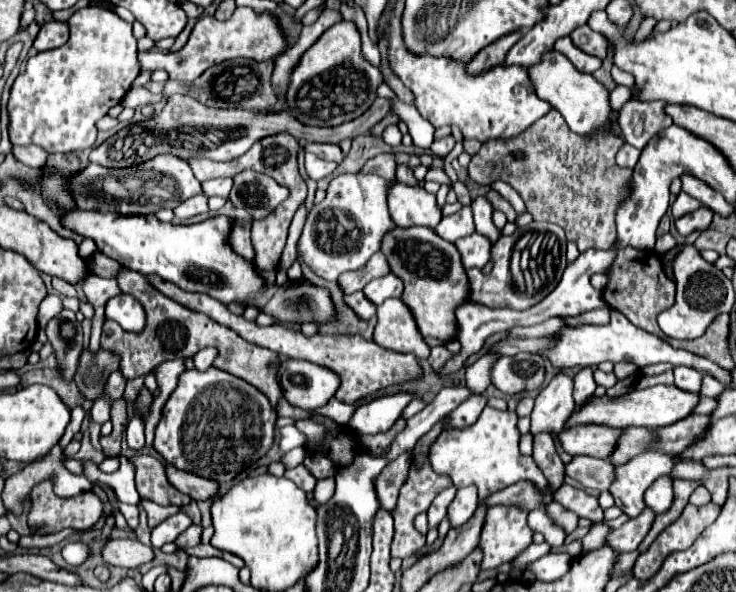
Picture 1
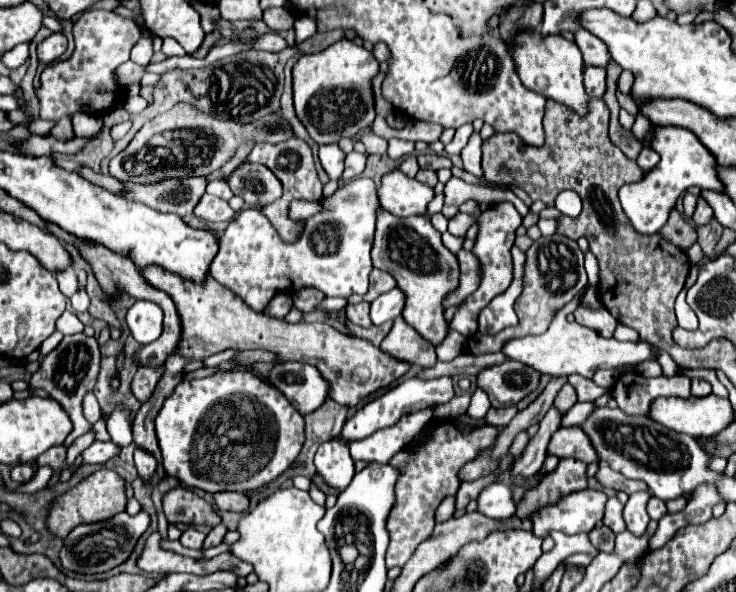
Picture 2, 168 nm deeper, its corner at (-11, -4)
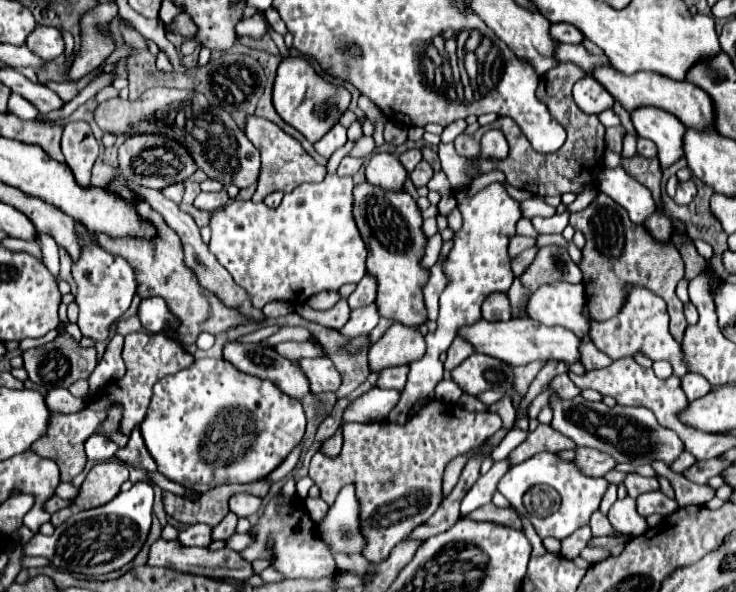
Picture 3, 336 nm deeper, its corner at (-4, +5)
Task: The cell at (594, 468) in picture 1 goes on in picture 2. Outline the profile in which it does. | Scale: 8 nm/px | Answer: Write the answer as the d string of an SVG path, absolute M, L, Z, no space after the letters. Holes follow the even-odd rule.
M599 462L599 470L595 474L597 482L601 482L603 486L609 486L613 490L623 490L627 494L633 494L633 492L639 492L639 490L647 490L647 484L639 482L639 480L629 480L629 478L623 478L619 472L611 470L607 464Z

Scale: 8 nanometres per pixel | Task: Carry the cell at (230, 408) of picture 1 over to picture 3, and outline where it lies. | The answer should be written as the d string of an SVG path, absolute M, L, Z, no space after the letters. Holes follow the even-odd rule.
M198 359L192 367L188 369L182 369L174 375L168 375L164 379L160 379L156 385L154 385L154 395L152 395L152 401L148 405L148 413L146 413L146 419L144 423L140 425L140 433L142 433L142 439L152 455L152 459L156 461L158 465L158 471L168 477L170 481L176 481L180 483L182 487L186 489L192 489L196 493L206 493L218 485L230 485L230 483L254 483L254 481L260 481L264 477L268 477L288 455L290 451L302 441L304 437L304 431L306 431L306 415L304 415L304 407L298 399L292 399L288 395L284 395L278 387L274 387L270 381L264 381L264 379L258 379L258 377L252 377L248 373L242 373L238 371L232 363L224 361L224 359Z

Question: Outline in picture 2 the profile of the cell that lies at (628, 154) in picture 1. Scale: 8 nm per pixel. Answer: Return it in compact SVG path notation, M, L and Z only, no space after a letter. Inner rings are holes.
M643 148L641 150L641 154L637 156L637 164L647 172L647 170L651 170L655 164L659 162L659 154L657 152L653 152L651 148Z

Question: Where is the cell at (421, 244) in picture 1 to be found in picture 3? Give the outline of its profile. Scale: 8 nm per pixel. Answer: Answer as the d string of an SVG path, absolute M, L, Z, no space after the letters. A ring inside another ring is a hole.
M370 183L354 187L354 219L368 247L366 273L378 283L376 307L380 317L394 319L408 327L420 327L426 321L422 287L428 281L428 269L420 267L426 237L422 233L422 215L408 191L384 191Z

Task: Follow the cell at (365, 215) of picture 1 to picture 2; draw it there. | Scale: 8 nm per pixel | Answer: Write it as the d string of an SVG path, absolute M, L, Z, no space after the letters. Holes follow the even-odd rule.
M359 176L359 178L339 186L333 196L323 200L323 212L305 220L305 232L301 234L301 238L295 244L283 244L283 240L279 240L275 228L267 220L267 216L259 208L241 210L229 222L227 230L223 232L223 236L219 240L219 252L217 252L209 272L219 284L229 288L237 296L241 296L257 312L261 312L267 306L267 302L275 296L275 292L283 290L283 288L297 290L301 286L315 286L325 296L339 296L339 298L347 298L351 294L363 294L363 292L367 292L367 286L369 286L367 278L373 268L371 244L373 244L373 236L375 236L375 220L377 220L379 208L381 208L381 204L379 204L379 194L377 194L375 182L367 176Z

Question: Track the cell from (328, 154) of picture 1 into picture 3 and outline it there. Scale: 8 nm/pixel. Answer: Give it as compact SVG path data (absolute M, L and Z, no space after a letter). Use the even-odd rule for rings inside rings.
M344 157L344 159L342 159L342 163L338 165L338 175L356 175L360 167L362 167L362 159Z

